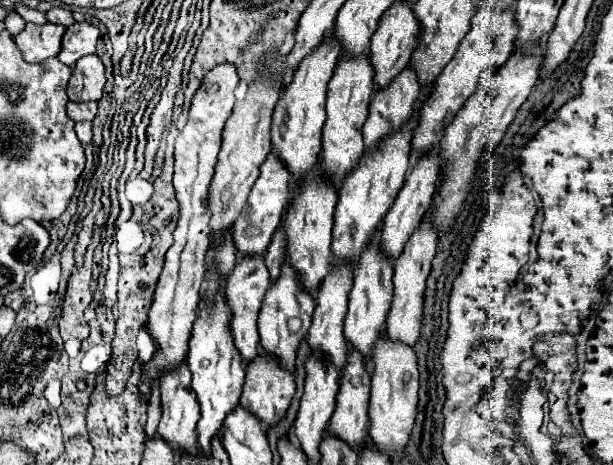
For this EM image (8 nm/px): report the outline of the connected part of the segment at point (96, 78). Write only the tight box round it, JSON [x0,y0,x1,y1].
[67,54,105,102]

